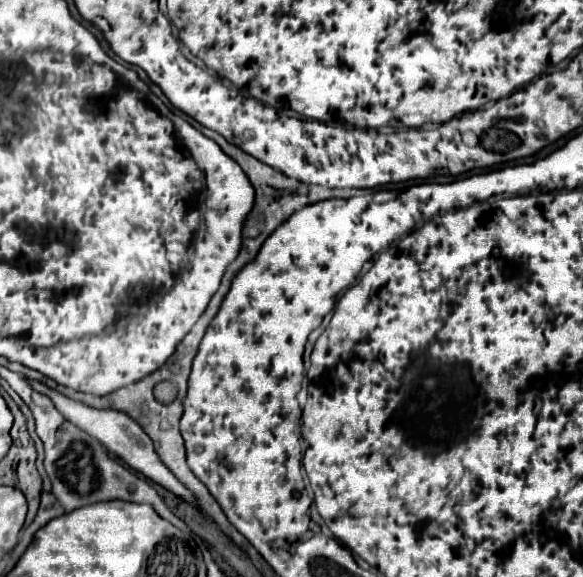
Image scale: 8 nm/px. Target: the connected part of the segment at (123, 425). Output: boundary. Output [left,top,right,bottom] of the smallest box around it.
[27,379,195,505]

